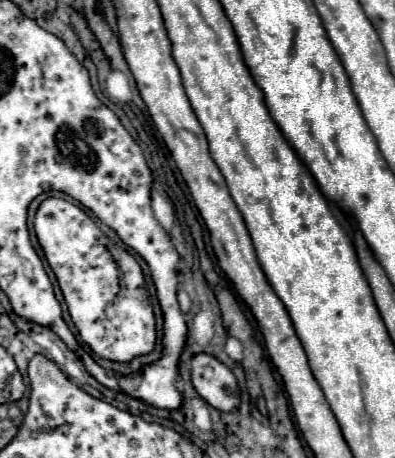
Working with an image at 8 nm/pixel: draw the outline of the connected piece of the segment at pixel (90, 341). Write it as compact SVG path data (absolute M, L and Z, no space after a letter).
M63 198L43 200L33 226L81 340L97 356L117 362L149 354L155 346L155 318L137 260L105 238L79 206Z

